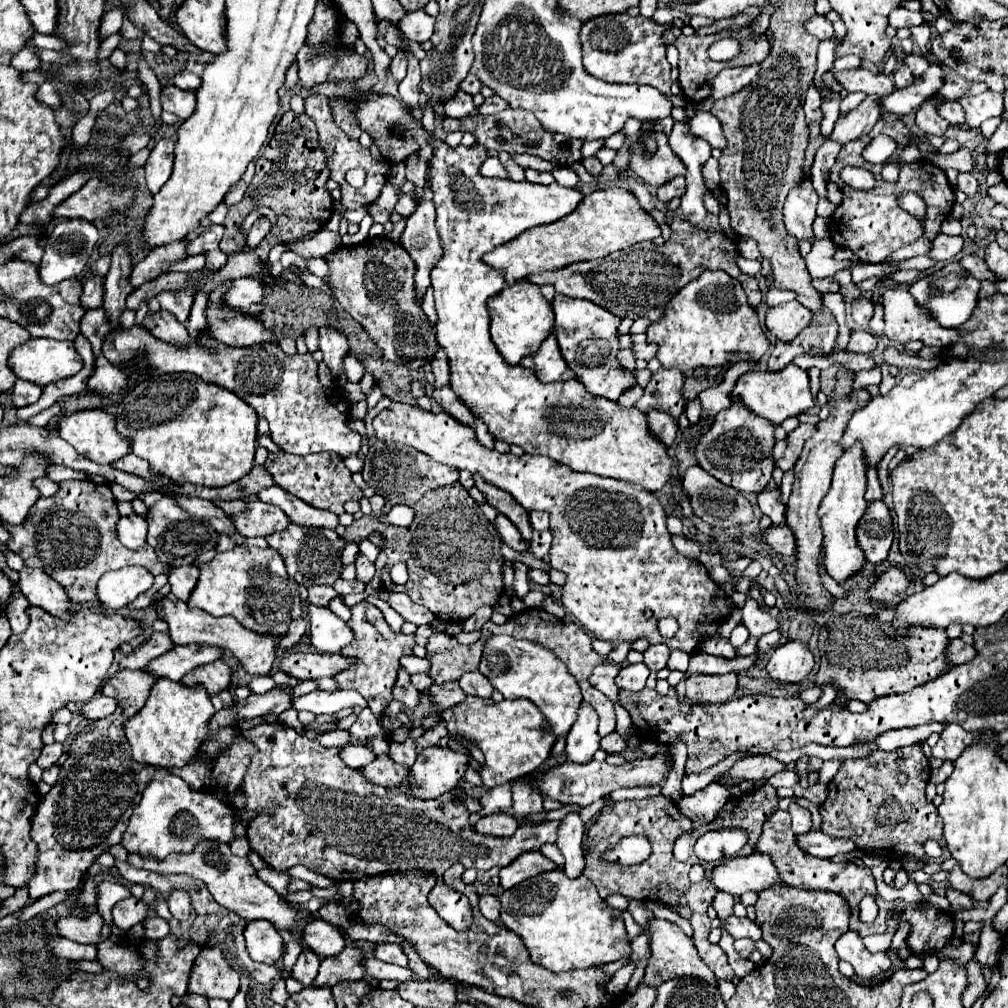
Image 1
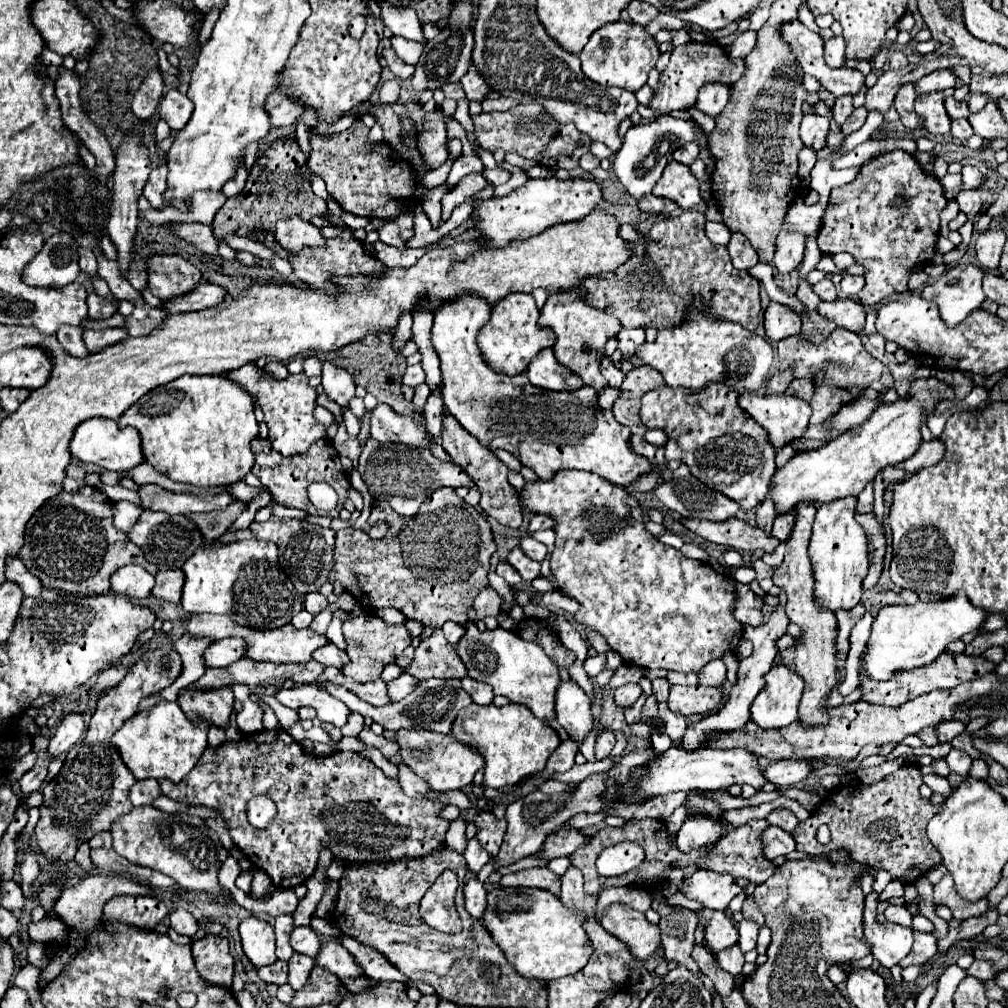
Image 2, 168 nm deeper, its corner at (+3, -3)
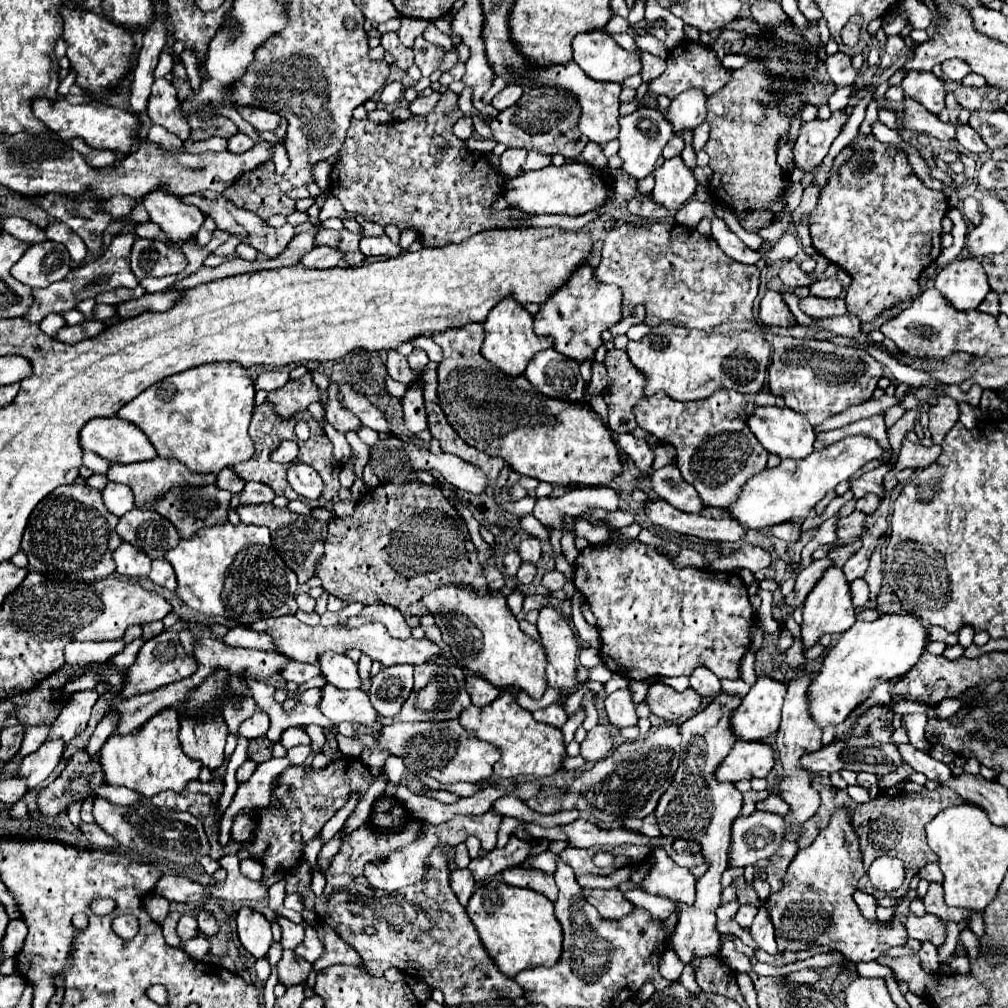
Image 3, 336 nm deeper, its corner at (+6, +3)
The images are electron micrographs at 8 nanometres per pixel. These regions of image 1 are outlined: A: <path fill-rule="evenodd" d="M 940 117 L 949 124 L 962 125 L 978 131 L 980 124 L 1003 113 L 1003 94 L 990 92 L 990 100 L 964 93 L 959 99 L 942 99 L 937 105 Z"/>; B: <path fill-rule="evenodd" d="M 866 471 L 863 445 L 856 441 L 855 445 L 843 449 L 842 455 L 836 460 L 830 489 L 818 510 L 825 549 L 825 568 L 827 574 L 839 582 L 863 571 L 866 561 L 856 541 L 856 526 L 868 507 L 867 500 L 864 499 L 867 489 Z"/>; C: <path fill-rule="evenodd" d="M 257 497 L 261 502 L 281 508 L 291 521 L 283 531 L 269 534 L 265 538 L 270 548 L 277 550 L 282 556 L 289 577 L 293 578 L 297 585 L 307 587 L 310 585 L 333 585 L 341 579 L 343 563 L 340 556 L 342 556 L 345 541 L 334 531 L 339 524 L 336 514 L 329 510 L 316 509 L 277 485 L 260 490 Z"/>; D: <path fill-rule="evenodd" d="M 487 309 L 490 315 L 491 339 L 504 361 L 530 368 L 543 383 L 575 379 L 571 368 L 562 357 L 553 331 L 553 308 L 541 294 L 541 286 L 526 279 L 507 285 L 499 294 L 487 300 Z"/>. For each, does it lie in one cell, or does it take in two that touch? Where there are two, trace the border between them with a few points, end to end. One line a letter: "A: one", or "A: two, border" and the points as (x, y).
A: two, border (957, 99), (963, 110), (965, 125)
B: one
C: two, border (291, 523), (307, 527), (328, 527), (333, 530)
D: two, border (553, 331), (533, 352), (526, 355), (519, 364)

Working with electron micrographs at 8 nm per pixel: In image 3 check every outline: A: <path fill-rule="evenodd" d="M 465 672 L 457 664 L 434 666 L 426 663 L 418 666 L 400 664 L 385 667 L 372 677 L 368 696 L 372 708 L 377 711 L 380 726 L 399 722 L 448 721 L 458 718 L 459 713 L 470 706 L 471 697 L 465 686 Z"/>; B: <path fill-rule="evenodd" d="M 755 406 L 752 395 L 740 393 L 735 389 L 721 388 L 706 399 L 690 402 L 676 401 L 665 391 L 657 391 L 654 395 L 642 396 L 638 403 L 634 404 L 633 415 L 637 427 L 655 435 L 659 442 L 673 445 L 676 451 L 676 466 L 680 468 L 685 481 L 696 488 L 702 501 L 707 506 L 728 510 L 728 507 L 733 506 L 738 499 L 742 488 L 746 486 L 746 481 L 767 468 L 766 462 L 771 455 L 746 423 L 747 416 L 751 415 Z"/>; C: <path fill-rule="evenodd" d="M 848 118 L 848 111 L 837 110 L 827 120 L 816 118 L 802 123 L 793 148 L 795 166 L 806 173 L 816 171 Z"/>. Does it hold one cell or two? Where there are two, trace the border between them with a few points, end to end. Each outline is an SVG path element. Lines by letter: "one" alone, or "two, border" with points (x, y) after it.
A: two, border (414, 666), (411, 690), (398, 711), (392, 716), (377, 714)
B: one
C: one

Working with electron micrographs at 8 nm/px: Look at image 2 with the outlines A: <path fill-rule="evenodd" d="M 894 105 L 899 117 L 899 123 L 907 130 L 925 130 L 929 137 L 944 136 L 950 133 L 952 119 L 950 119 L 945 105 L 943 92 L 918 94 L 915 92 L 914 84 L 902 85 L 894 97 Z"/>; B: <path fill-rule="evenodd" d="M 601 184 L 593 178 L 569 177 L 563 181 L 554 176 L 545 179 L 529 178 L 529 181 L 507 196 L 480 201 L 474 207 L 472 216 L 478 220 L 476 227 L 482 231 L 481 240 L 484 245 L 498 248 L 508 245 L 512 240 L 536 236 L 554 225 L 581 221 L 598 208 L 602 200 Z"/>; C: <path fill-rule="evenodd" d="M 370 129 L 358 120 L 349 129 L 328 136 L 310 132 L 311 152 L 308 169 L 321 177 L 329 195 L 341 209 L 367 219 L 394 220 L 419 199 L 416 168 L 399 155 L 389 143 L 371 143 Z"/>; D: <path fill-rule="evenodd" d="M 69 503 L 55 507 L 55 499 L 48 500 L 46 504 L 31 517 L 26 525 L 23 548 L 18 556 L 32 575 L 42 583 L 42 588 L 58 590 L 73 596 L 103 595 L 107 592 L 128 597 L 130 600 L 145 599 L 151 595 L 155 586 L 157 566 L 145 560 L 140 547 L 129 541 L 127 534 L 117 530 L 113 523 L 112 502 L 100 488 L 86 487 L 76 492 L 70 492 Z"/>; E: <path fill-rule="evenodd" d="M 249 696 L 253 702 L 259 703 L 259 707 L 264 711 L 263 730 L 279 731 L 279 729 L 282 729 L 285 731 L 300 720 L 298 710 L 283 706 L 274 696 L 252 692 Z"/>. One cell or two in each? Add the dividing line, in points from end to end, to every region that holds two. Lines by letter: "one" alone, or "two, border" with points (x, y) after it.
A: two, border (918, 94), (913, 101), (913, 107), (916, 117), (924, 129)
B: one
C: one
D: two, border (153, 575), (140, 564), (125, 564), (109, 578), (110, 591)
E: two, border (259, 703), (262, 701), (272, 709), (281, 728)

